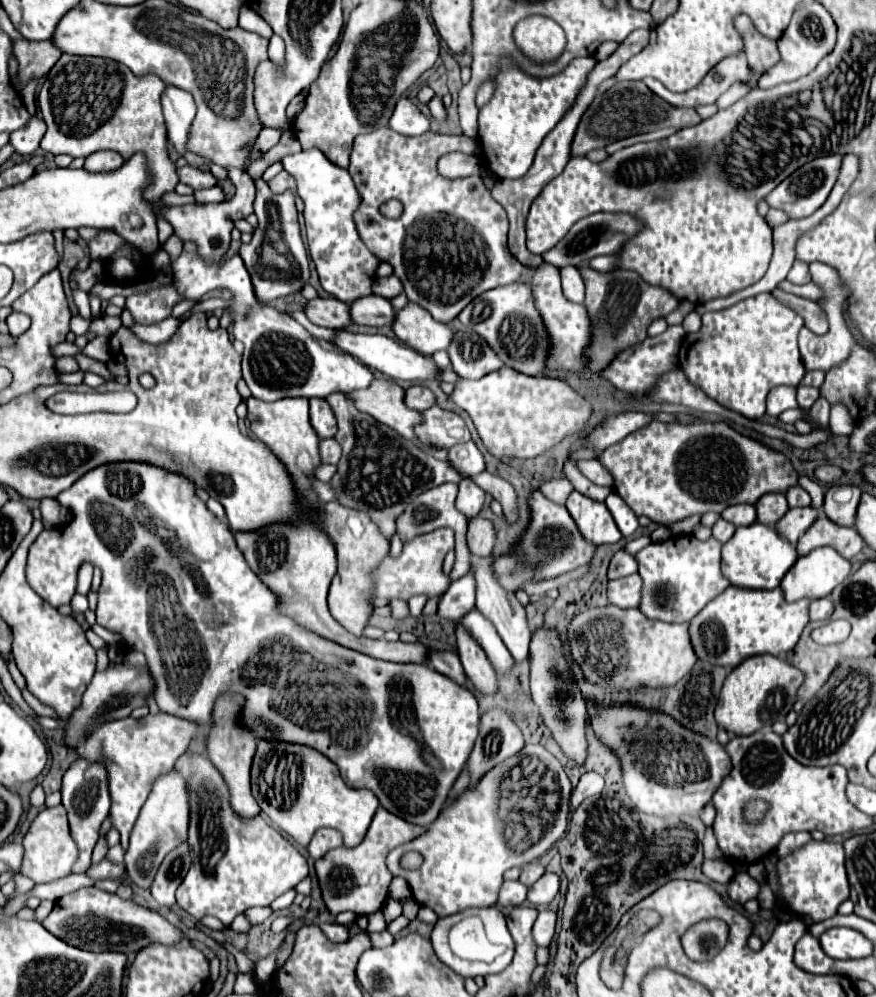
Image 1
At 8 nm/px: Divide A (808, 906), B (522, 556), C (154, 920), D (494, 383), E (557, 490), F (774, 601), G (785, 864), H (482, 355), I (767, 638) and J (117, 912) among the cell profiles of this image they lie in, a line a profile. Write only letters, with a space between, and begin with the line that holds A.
A G
B
C J
D
E
F I
H

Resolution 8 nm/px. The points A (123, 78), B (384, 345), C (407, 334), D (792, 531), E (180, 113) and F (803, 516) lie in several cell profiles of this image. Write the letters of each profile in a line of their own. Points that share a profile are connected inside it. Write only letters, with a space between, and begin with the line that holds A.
A
B
C
D F
E

